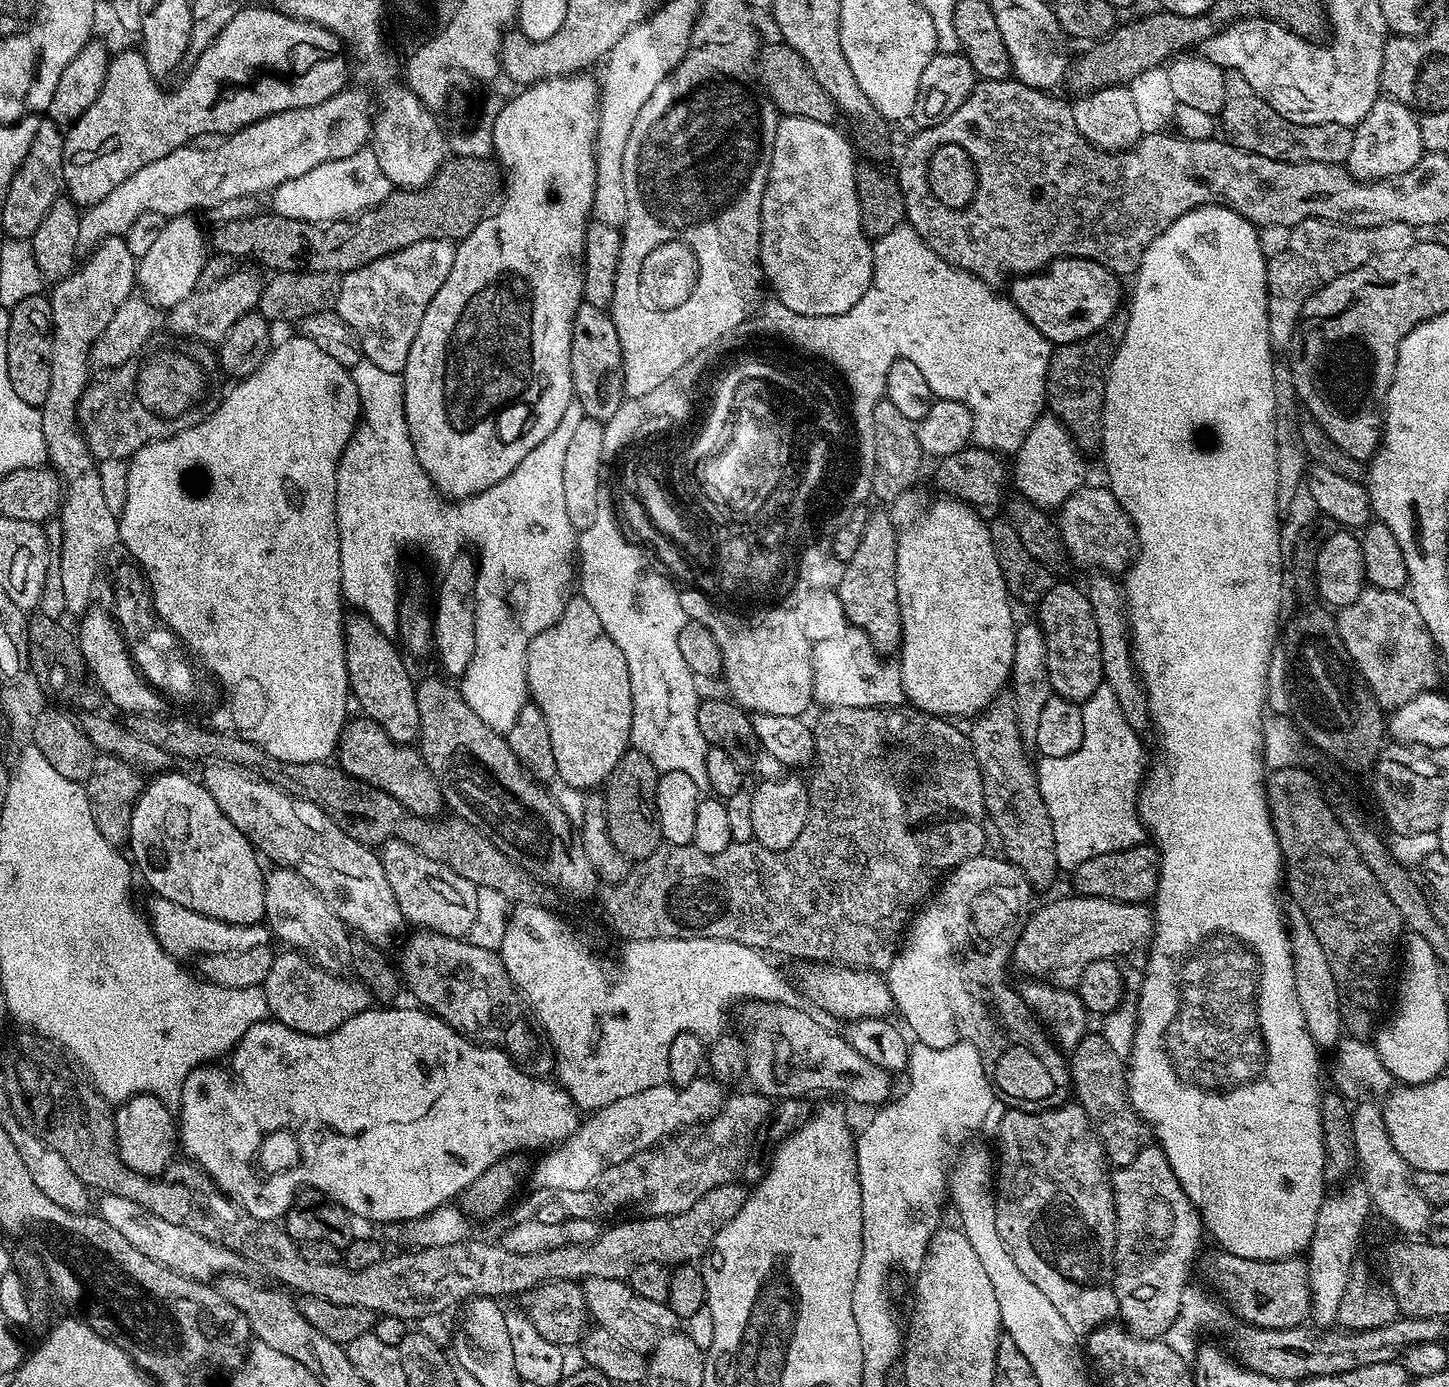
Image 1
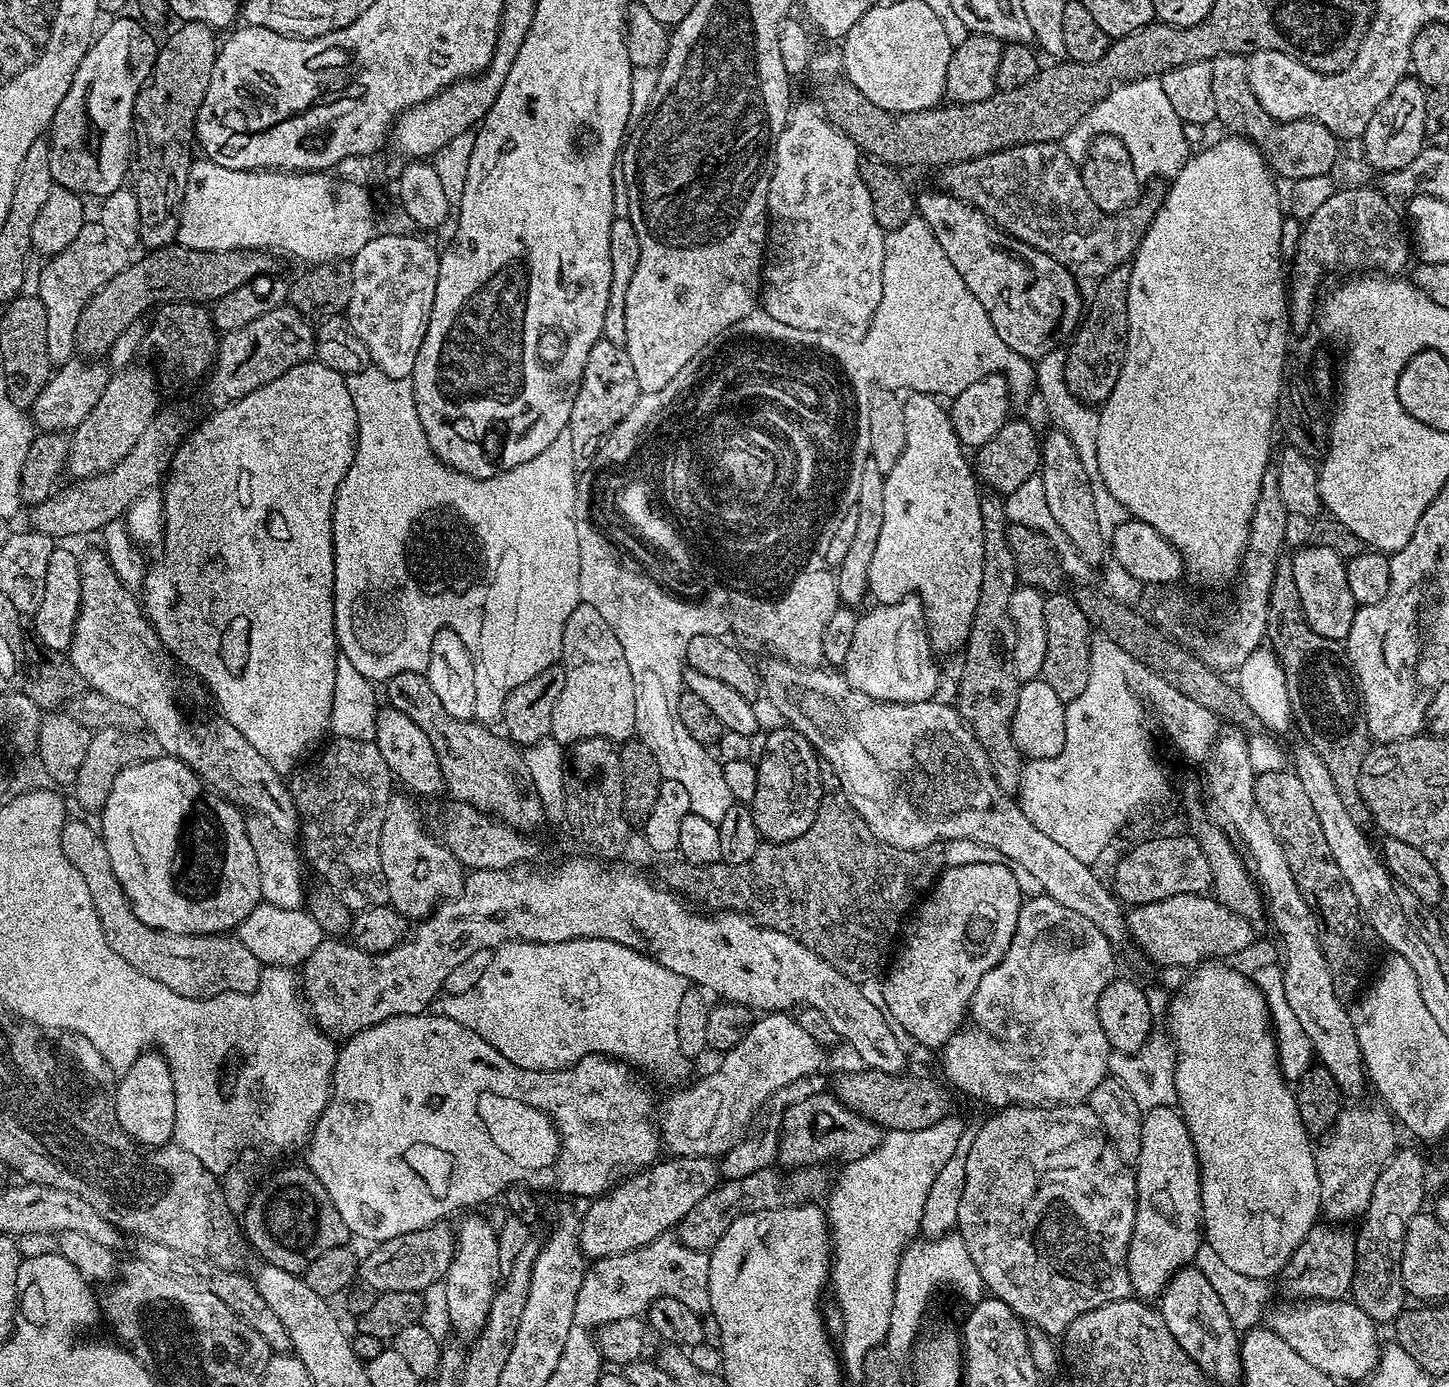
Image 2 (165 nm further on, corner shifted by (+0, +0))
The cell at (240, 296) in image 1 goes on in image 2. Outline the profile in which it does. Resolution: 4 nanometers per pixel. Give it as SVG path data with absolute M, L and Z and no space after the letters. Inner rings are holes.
M131 366L111 373L106 382L106 390L102 390L102 398L98 398L94 410L90 410L90 414L86 414L86 418L82 418L82 422L71 433L67 475L76 476L72 478L100 476L118 466L118 462L130 454L130 446L138 442L142 430L150 426L161 407L156 376L150 369Z

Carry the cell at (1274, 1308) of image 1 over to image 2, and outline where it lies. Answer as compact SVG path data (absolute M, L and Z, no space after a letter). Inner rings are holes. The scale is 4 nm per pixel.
M1317 1222L1294 1250L1278 1277L1280 1288L1292 1302L1342 1300L1351 1293L1355 1276L1356 1237L1336 1222Z

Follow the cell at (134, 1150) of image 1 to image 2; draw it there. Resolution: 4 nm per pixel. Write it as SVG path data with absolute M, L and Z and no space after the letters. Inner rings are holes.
M155 1050L140 1055L119 1077L114 1088L118 1122L126 1134L144 1148L161 1148L169 1143L174 1134L174 1078L166 1058Z

